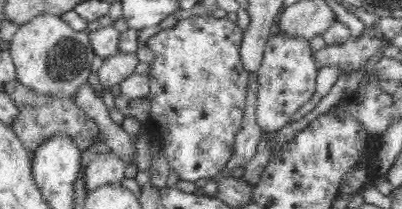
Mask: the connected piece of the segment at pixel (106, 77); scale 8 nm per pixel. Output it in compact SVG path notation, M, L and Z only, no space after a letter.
M118 51L114 56L103 59L103 63L97 72L99 83L110 91L114 84L121 84L128 76L132 76L138 63L137 53Z

